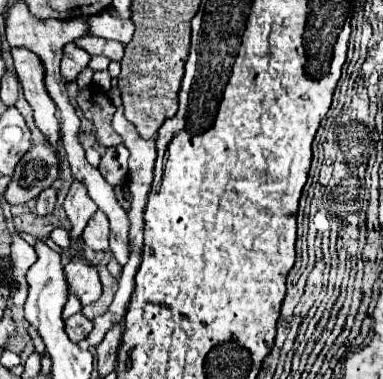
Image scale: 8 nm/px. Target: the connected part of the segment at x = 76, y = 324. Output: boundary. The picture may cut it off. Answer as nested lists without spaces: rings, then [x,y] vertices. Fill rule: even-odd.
[[[80,312],[66,320],[66,334],[70,336],[72,342],[84,340],[90,334],[90,330],[92,330],[92,322],[86,316],[82,316]]]

